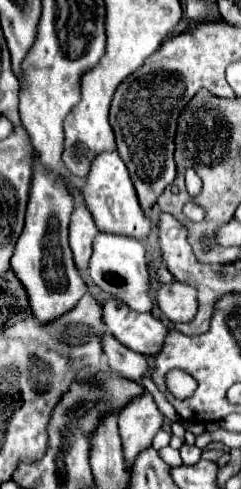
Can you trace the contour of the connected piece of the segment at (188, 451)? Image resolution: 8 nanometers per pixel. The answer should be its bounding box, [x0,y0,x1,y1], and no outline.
[180,444,202,464]

